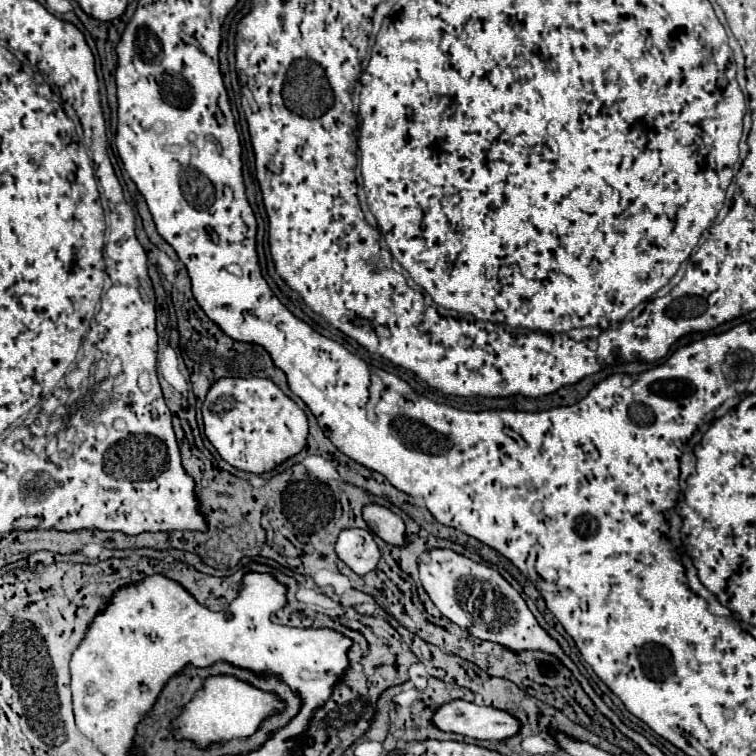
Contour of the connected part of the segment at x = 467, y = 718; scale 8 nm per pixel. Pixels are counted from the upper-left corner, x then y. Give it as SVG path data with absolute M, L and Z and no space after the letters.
M449 701L433 713L439 731L459 733L473 739L507 739L519 731L519 721L505 711L475 705L469 701Z

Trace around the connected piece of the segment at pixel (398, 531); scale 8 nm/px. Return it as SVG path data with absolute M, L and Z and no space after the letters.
M371 503L371 505L363 507L363 519L369 525L371 533L381 537L385 543L389 543L393 547L401 547L407 543L403 519L397 517L395 513L391 513L389 509Z

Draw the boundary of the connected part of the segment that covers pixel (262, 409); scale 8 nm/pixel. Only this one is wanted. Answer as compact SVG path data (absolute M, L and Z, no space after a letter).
M219 379L207 393L203 403L203 425L205 435L217 453L233 467L249 473L267 473L277 465L285 463L289 457L303 451L307 443L307 417L271 379Z

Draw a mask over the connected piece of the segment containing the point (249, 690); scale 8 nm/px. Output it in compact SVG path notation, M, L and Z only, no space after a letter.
M225 675L209 677L205 681L203 691L183 707L183 713L173 723L175 737L177 739L191 739L199 747L207 747L215 741L229 741L235 737L247 737L251 733L255 733L255 729L259 727L259 723L265 717L279 713L281 709L283 709L283 703L277 701L277 697L271 693L263 693L263 691L259 691L235 677L225 677Z

